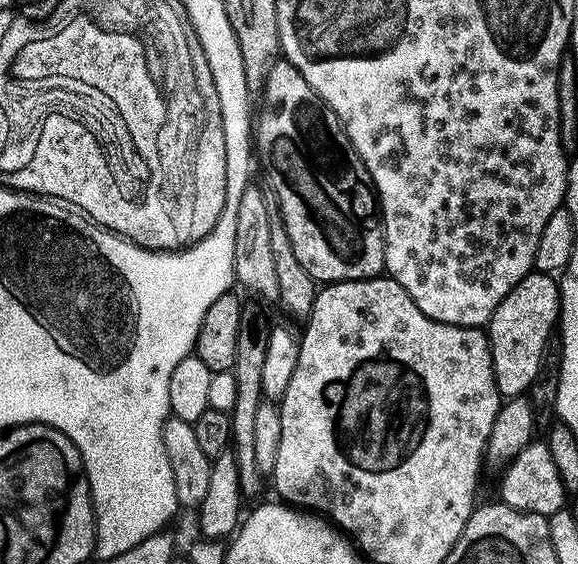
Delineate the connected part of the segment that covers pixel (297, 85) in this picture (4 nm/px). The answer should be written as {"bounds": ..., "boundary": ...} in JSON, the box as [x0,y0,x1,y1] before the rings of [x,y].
{"bounds":[257,59,387,286],"boundary":[[[280,59],[269,72],[261,93],[263,109],[257,112],[257,160],[267,171],[269,187],[280,200],[280,210],[293,251],[301,266],[323,286],[346,284],[348,280],[378,280],[386,273],[387,259],[383,221],[375,183],[343,124],[333,114],[313,86],[305,82],[301,70]]]}

